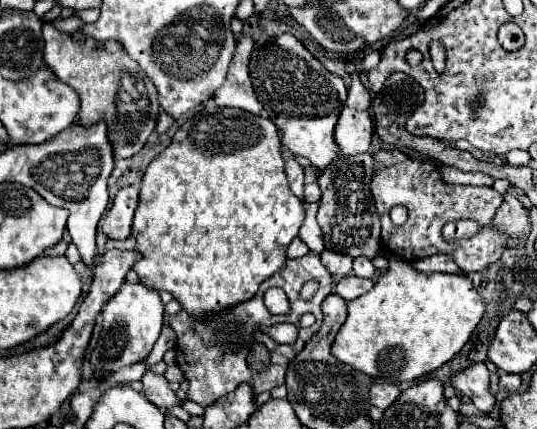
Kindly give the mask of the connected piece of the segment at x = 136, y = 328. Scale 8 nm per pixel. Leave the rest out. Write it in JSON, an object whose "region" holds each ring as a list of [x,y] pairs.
{"region":[[[141,282],[125,284],[103,308],[103,328],[97,346],[89,356],[93,380],[103,380],[123,366],[143,362],[151,354],[153,344],[159,338],[161,326],[163,326],[163,302],[159,294],[143,286]]]}

